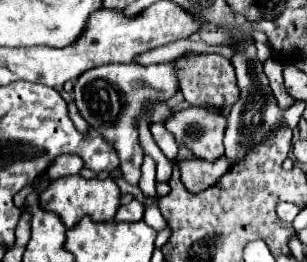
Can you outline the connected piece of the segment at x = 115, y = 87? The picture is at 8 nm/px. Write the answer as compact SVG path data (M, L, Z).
M116 63L102 65L82 73L74 83L74 101L86 123L96 129L106 141L112 143L120 157L122 177L130 185L138 185L140 167L144 161L144 151L138 141L138 119L152 107L152 103L164 103L180 91L180 81L176 77L176 63L140 65L140 63Z

